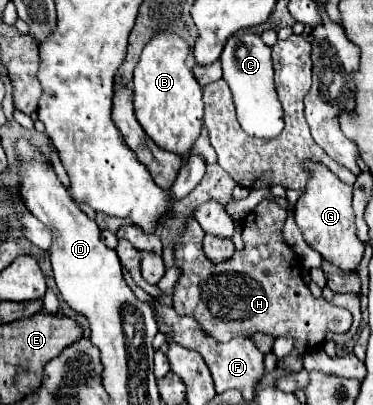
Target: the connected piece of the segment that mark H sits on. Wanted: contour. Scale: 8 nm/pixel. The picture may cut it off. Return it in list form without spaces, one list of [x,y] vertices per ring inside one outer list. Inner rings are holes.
[[[273,199],[261,201],[247,215],[243,227],[245,247],[241,251],[235,251],[233,257],[223,263],[213,263],[205,257],[205,251],[201,249],[205,231],[193,217],[189,217],[185,223],[185,231],[181,233],[181,239],[175,245],[175,265],[183,269],[183,275],[179,277],[173,291],[173,309],[179,315],[193,315],[201,325],[201,329],[215,341],[229,341],[233,337],[251,337],[257,331],[269,333],[273,337],[281,335],[295,337],[297,339],[295,353],[279,361],[279,367],[301,371],[303,353],[323,343],[327,331],[333,333],[349,331],[353,317],[343,307],[329,303],[323,295],[313,297],[309,287],[305,287],[301,279],[301,263],[281,237],[285,215],[287,211]],[[191,275],[197,275],[201,283],[193,285],[189,279]]]

